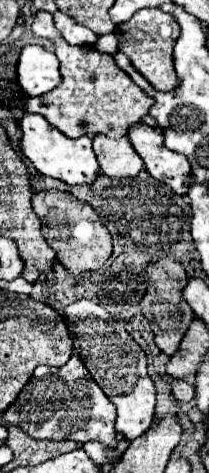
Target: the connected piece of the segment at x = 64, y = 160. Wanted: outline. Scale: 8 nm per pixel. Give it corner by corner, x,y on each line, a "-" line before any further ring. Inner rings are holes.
26,113
24,119
20,121
22,129
22,153
32,161
32,165
46,177
60,179
68,185
92,185
98,177
100,165
98,159
92,151
92,139
90,137
78,137
78,139
68,139
64,133
60,133
56,127
52,127
42,115

